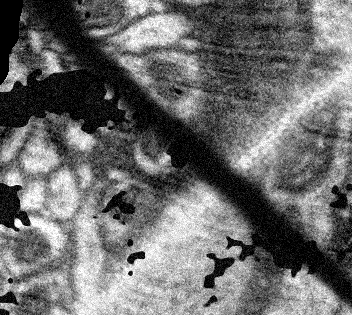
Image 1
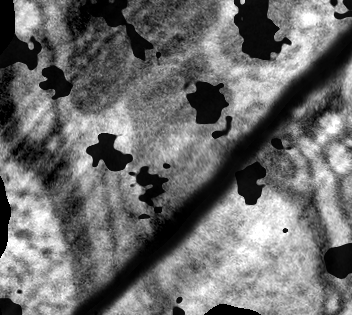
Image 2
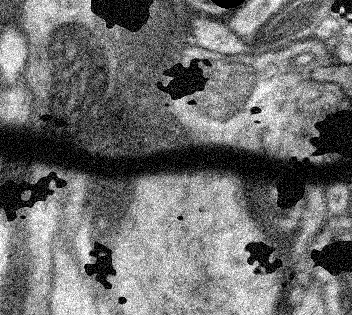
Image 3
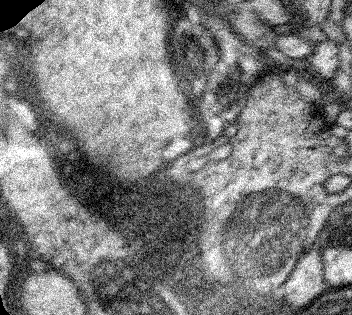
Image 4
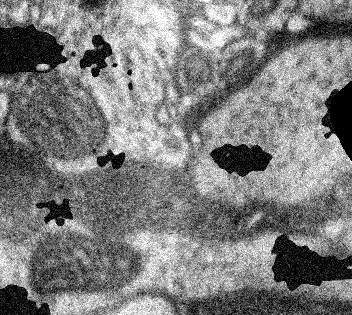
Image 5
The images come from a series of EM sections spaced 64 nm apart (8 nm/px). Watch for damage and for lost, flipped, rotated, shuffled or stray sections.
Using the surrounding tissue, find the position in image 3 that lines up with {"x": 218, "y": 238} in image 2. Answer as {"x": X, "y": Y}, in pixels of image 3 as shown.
{"x": 189, "y": 272}

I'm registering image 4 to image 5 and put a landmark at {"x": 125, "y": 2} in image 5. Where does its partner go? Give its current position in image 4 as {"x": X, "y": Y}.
{"x": 298, "y": 112}

